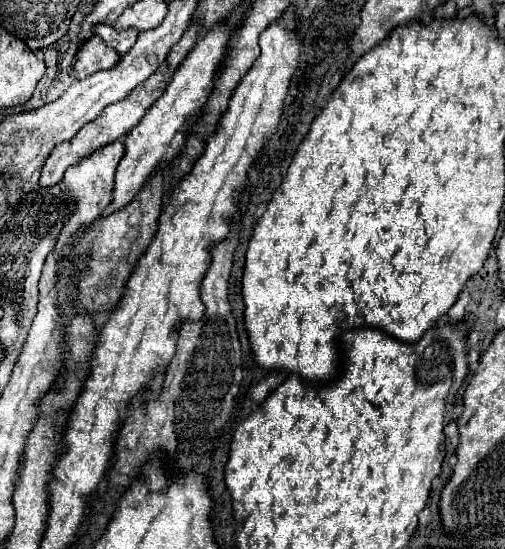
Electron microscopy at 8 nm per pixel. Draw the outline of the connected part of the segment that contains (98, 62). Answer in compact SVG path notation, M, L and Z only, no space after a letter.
M94 36L92 40L88 40L88 44L84 44L84 48L78 50L74 72L78 78L86 78L98 70L110 70L112 66L116 66L118 60L120 54L114 48L110 48L104 40Z

